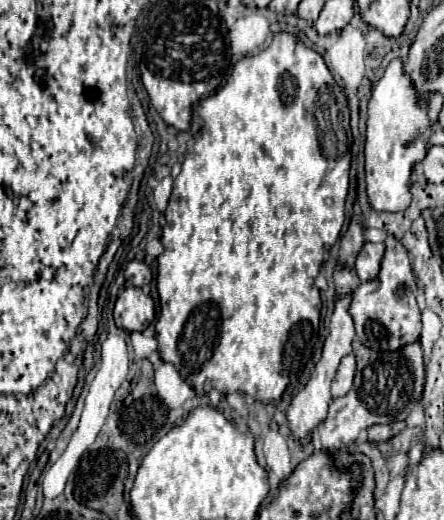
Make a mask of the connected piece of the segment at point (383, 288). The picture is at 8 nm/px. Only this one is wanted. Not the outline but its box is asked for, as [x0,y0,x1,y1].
[351,237,421,351]

